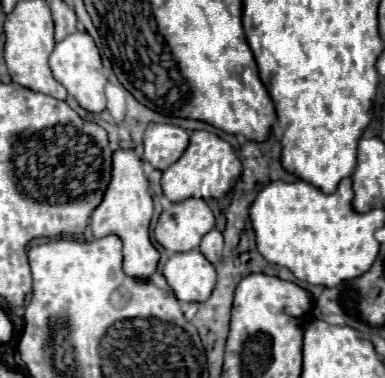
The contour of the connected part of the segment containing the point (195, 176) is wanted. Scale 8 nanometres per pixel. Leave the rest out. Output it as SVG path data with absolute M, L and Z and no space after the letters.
M195 130L191 134L191 142L183 156L163 170L163 194L171 202L183 202L187 198L221 198L241 176L241 162L233 150L233 146L221 140L217 134L207 130Z

